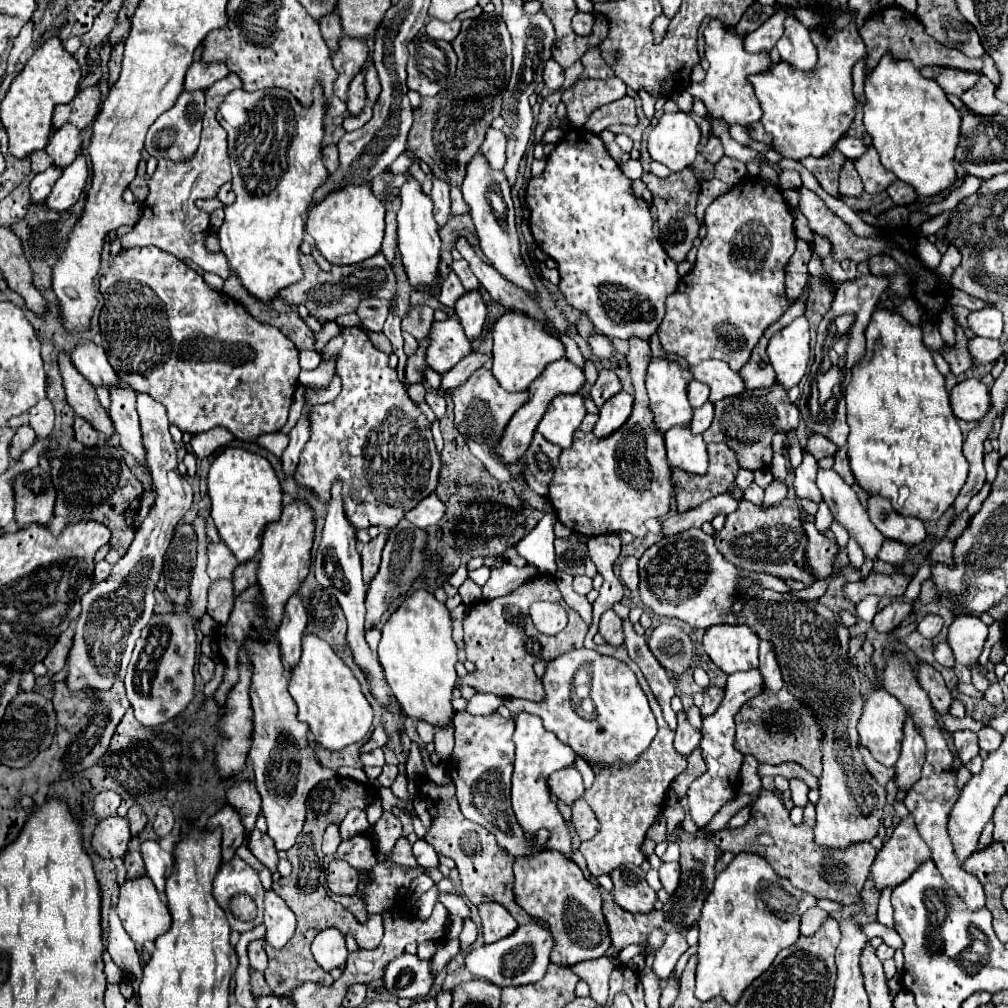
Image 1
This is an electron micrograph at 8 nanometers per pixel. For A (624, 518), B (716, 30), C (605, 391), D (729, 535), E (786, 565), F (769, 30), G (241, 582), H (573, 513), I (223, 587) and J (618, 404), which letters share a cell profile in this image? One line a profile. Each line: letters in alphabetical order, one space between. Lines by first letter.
A H
B
C
D E
F
G
I
J

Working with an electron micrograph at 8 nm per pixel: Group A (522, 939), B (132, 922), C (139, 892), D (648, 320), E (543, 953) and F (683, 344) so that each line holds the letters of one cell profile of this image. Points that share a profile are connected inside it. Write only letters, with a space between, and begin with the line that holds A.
A E
B C
D
F

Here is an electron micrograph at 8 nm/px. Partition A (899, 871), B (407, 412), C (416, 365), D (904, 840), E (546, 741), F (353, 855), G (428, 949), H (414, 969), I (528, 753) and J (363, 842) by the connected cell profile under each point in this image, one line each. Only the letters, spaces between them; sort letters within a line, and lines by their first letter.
A D
B
C
E I
F J
G
H

